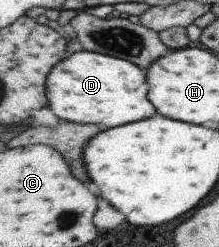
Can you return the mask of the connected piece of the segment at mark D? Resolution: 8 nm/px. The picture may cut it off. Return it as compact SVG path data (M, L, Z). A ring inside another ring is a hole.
M76 51L53 67L47 80L49 108L63 120L105 124L109 128L149 118L157 108L149 102L145 90L145 70L121 57Z

